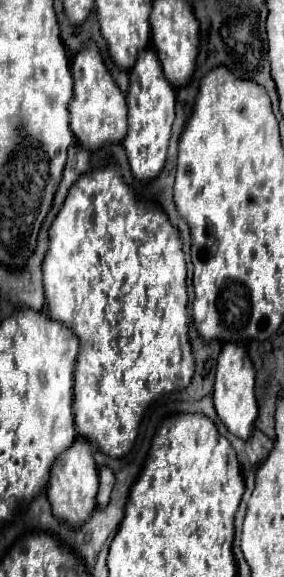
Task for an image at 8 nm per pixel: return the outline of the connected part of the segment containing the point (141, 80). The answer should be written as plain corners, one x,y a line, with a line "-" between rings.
145,49
139,53
137,63
129,71
129,93
127,93
127,107
129,107
129,129
123,141
127,151
129,167
135,179
151,181
155,179
167,159
171,127
175,119
175,89
163,75
161,63
153,49

